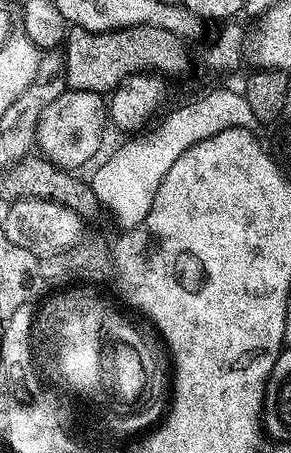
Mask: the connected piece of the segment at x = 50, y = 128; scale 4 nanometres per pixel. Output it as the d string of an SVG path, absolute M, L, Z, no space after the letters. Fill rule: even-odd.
M63 91L40 118L38 151L60 168L79 170L77 168L98 154L103 144L103 127L108 127L108 124L109 108L100 93Z

